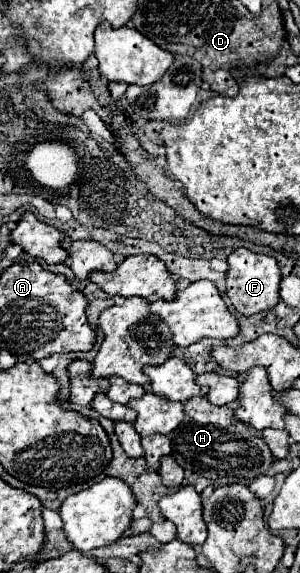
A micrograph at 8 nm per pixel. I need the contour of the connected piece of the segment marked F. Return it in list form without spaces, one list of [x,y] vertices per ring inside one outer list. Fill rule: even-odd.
[[[236,249],[230,257],[228,257],[228,279],[226,279],[226,295],[232,301],[232,305],[236,307],[238,313],[242,315],[254,315],[254,313],[262,313],[262,311],[270,311],[278,301],[278,289],[280,289],[280,267],[276,263],[274,257],[270,255],[258,255],[252,253],[250,249]]]

